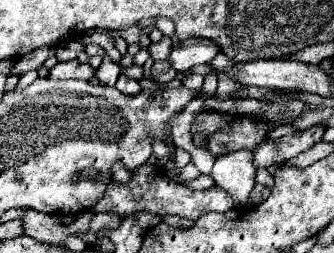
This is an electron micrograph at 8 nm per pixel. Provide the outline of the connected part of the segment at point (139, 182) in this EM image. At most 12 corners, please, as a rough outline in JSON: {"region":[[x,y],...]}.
{"region":[[144,163],[108,179],[90,213],[150,211],[196,221],[234,207],[220,187],[194,191]]}

